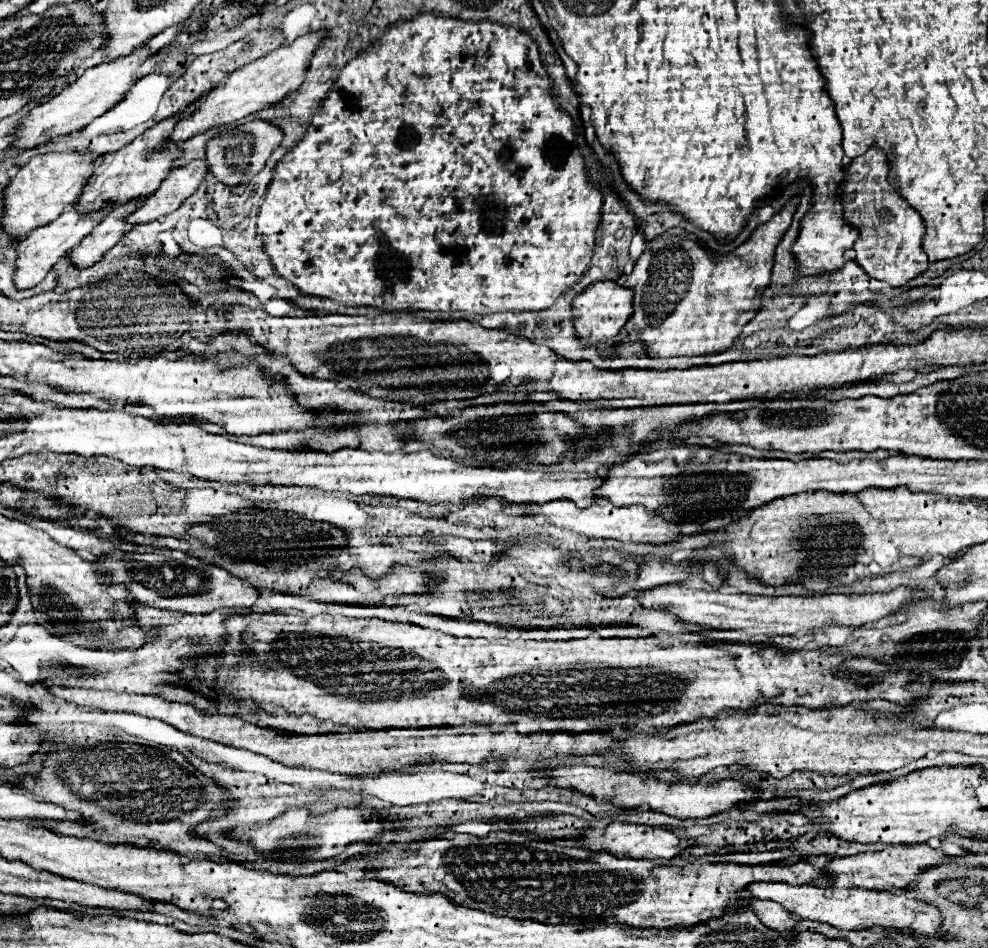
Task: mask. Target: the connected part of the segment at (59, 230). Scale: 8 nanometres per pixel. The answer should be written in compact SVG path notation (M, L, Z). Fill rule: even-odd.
M74 206L66 208L60 218L56 218L54 222L46 224L46 226L40 226L36 230L32 230L26 238L18 240L16 244L16 266L14 266L14 284L18 290L28 290L28 288L34 288L36 284L40 284L44 280L44 276L50 272L50 268L64 256L68 256L68 252L80 244L80 240L92 232L92 228L110 212L112 208L106 208L106 210L100 210L100 212L94 212L94 214L80 214L76 212Z

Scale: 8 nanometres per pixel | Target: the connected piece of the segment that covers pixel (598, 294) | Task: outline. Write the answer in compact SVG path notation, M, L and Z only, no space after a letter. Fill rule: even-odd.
M596 282L588 286L582 294L578 294L572 302L572 320L574 320L574 332L580 338L580 344L594 346L594 344L606 344L610 342L628 322L632 316L632 292L630 288L622 288L616 282Z

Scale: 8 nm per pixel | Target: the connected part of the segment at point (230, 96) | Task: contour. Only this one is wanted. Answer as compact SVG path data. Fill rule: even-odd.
M310 32L306 36L296 38L292 44L282 44L280 48L270 52L268 56L258 58L258 60L234 70L228 76L226 84L216 86L206 96L206 100L202 100L188 116L182 116L178 120L174 132L170 134L170 140L184 142L196 134L204 134L206 130L228 126L228 124L238 122L238 120L242 120L242 118L246 118L258 110L264 110L268 106L278 104L286 94L300 88L300 84L304 80L306 64L310 62L314 50L318 48L318 44L322 42L324 36L326 36L326 32Z

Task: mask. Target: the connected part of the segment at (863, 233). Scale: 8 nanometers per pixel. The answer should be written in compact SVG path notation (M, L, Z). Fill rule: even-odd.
M870 148L866 154L854 158L846 170L842 204L844 218L860 230L860 238L854 244L856 262L868 276L884 280L892 288L900 288L928 270L928 258L922 252L922 236L926 228L920 214L910 208L906 200L888 184L888 170L890 164L884 152L878 152L876 148Z

